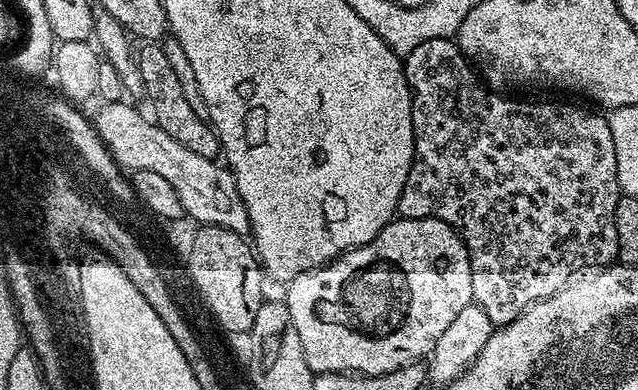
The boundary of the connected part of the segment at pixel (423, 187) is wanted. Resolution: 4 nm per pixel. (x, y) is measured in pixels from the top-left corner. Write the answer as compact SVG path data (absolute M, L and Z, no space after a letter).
M451 38L425 40L405 56L403 71L411 89L411 123L415 137L415 159L407 173L403 191L397 207L401 218L440 218L457 231L469 252L471 275L473 276L473 302L489 316L492 327L508 326L521 312L531 307L532 302L540 302L553 292L565 288L565 284L588 267L602 268L610 266L619 258L617 244L617 224L615 213L621 197L619 177L617 176L617 156L613 148L613 132L607 118L594 109L582 110L579 106L570 106L567 102L514 102L503 92L488 88L481 81L476 67L467 61L459 51L458 41Z

